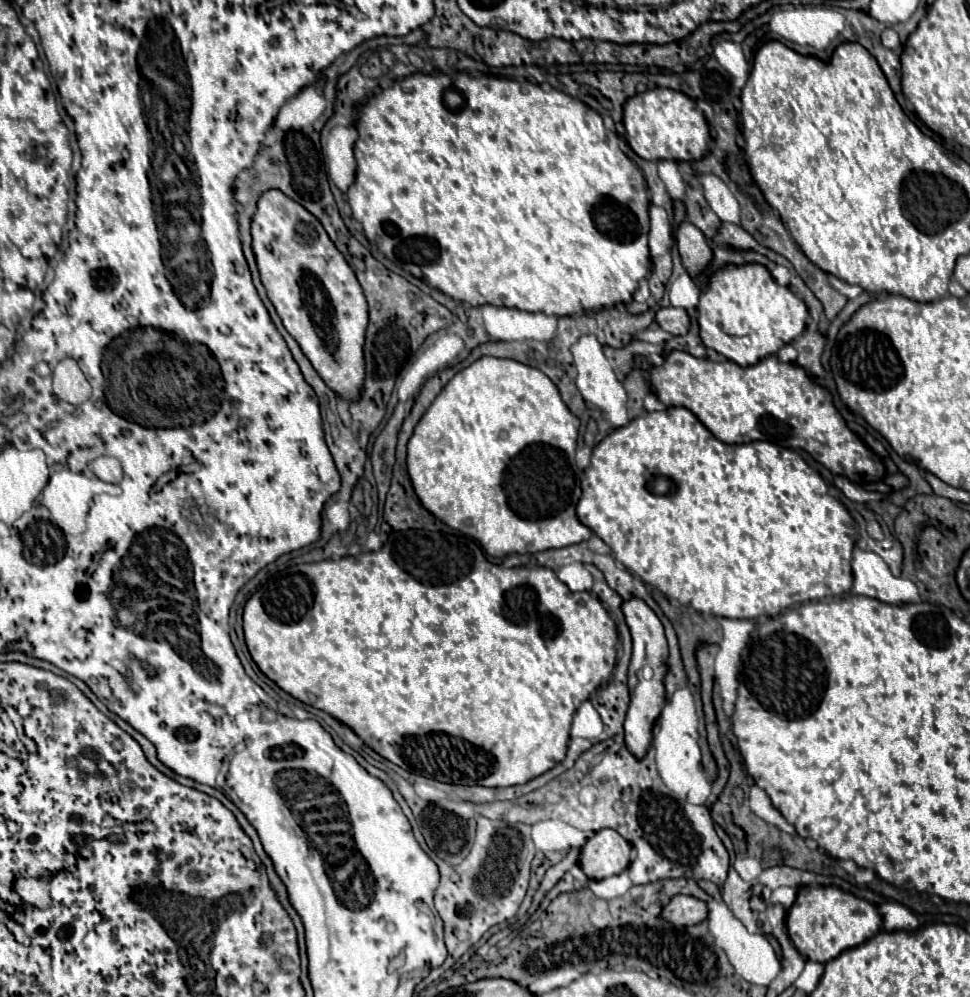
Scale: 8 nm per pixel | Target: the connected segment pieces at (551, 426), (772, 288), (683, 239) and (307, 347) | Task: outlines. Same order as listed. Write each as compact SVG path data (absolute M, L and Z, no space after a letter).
M481 357L475 363L471 363L467 369L459 371L445 389L437 395L437 401L427 409L425 417L417 423L417 429L413 431L413 437L409 439L407 449L407 469L409 477L413 481L415 493L425 509L429 509L439 521L447 523L449 527L477 539L483 549L491 557L505 557L509 553L539 553L547 549L559 549L567 545L575 545L581 541L587 541L593 531L585 527L575 513L577 501L581 497L579 487L579 473L575 465L575 449L577 449L577 435L579 435L579 419L569 411L569 407L563 403L559 389L553 385L553 381L539 369L533 369L529 365L523 365L519 361L511 359L499 359L499 357Z
M729 265L711 277L709 289L699 301L699 329L707 349L713 349L729 361L749 367L785 347L783 339L795 339L803 333L807 321L805 303L789 289L775 283L761 265Z
M689 221L681 223L677 229L677 247L679 247L679 255L683 261L683 267L687 269L687 273L691 277L701 275L703 269L709 267L709 263L713 261L713 251L705 239L705 235L691 225Z
M275 189L261 195L257 203L257 213L253 215L251 233L261 281L285 329L299 343L303 355L311 361L313 369L319 373L319 377L335 393L337 399L343 399L347 403L359 401L365 383L363 343L367 331L367 301L353 269L337 251L337 247L329 241L321 223L307 209L301 209L301 205L289 201L285 193L277 193Z

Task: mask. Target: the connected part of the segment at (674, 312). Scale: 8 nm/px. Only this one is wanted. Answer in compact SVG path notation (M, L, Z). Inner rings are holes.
M665 307L657 311L657 323L663 327L663 331L671 335L687 335L691 327L691 319L685 309L677 307Z

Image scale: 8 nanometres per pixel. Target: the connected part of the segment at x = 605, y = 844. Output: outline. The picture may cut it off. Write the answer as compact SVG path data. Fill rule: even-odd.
M603 829L593 833L581 849L581 869L593 881L613 877L629 867L631 845L617 831Z

